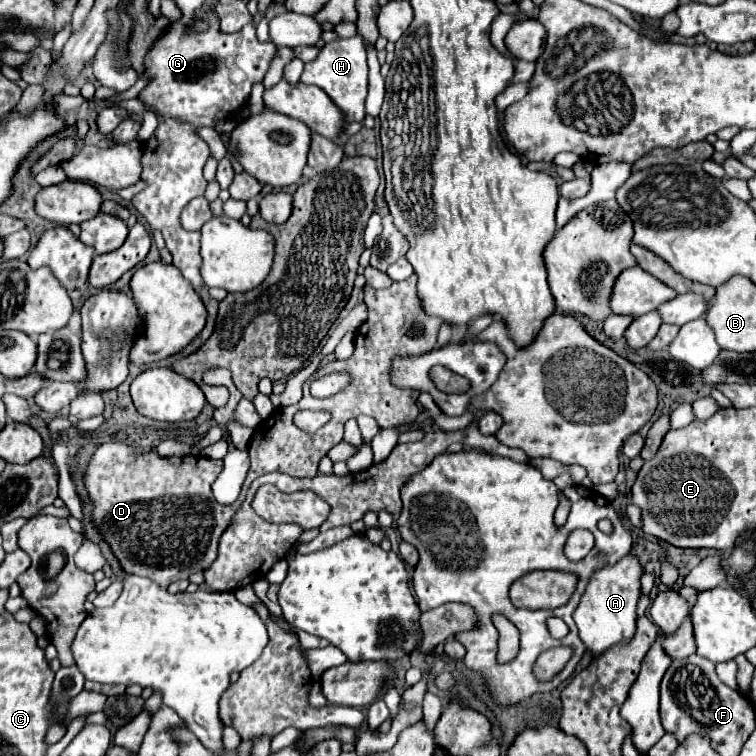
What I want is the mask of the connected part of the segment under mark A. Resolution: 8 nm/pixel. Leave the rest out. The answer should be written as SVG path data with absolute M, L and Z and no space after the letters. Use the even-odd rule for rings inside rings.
M627 555L623 557L623 561L607 565L593 573L587 591L581 597L577 611L573 613L579 627L579 637L585 643L587 651L593 655L593 661L613 645L629 643L633 639L635 619L637 619L637 599L641 591L641 581L639 581L641 575L643 569L639 565L639 559L633 555Z

